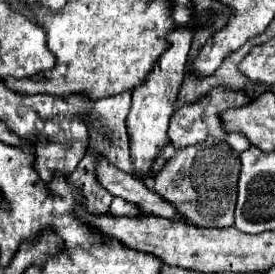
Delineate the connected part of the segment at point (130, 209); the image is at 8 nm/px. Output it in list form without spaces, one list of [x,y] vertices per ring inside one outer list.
[[[114,197],[112,205],[110,205],[110,213],[112,215],[136,215],[136,213],[140,213],[140,209],[120,197]]]

